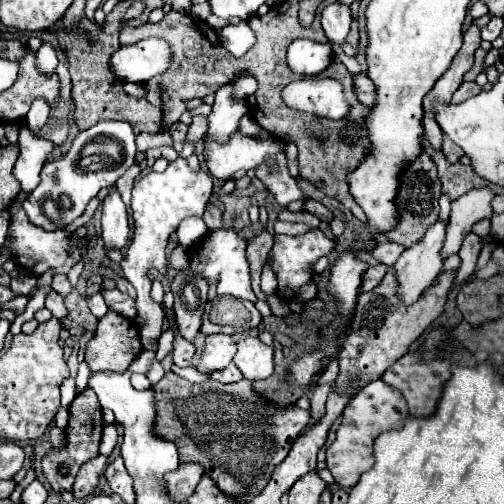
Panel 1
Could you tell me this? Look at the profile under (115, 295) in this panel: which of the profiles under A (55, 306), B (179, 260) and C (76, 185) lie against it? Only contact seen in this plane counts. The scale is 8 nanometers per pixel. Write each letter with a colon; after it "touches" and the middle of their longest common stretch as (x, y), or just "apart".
A: apart
B: apart
C: apart

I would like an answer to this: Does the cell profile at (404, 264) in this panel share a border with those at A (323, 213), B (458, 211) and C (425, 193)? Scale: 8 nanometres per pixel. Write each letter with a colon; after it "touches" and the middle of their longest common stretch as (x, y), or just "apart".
A: apart
B: touches (442, 243)
C: touches (423, 236)

